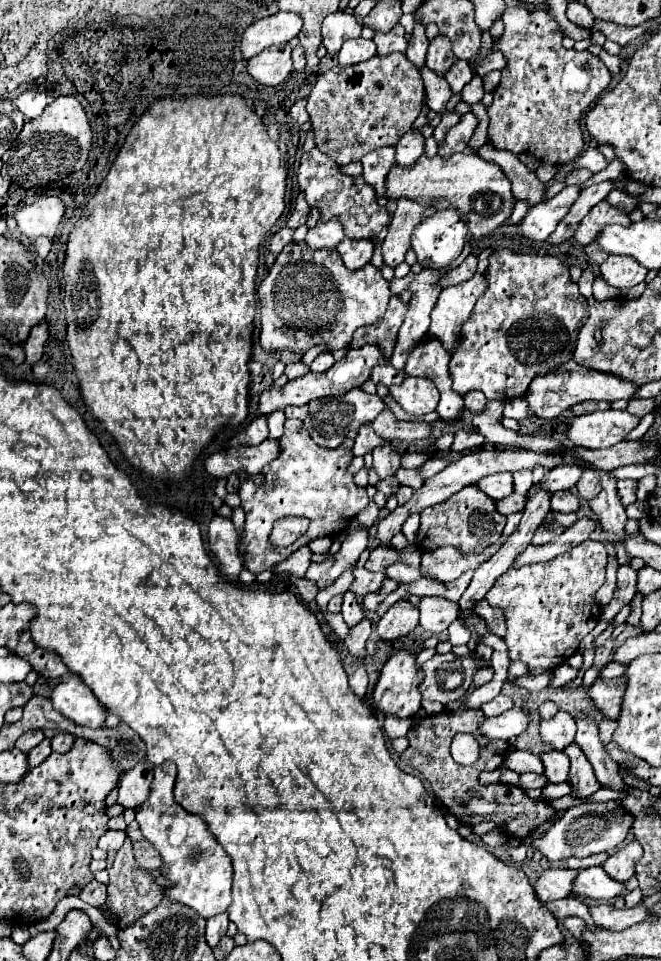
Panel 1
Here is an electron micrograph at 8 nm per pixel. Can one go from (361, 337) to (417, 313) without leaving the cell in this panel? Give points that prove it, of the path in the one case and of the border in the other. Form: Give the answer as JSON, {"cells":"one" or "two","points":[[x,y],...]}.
{"cells":"two","points":[[390,362],[397,342],[400,326],[403,324],[404,318],[407,314],[408,303]]}

